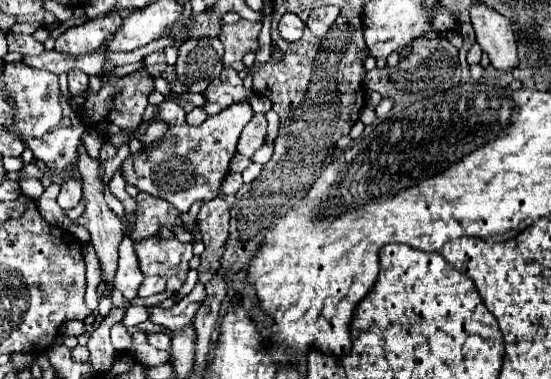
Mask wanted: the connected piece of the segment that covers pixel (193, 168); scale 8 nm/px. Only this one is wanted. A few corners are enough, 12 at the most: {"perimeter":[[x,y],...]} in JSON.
{"perimeter":[[174,100],[168,124],[120,170],[180,212],[220,194],[238,136],[254,112],[234,104],[188,126]]}

